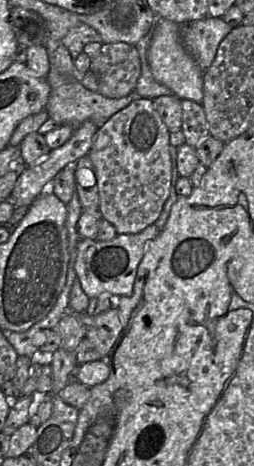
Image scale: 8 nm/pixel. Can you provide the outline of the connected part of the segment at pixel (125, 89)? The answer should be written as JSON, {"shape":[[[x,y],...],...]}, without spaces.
{"shape":[[[125,42],[102,43],[97,56],[91,60],[90,70],[95,74],[98,91],[108,98],[121,98],[136,90],[141,74],[141,62],[135,45]]]}

